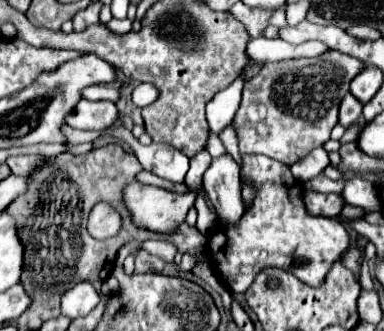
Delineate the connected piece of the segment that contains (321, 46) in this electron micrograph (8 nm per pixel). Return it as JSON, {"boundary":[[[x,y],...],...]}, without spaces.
{"boundary":[[[251,37],[249,47],[247,47],[247,53],[249,53],[249,63],[247,63],[245,67],[255,65],[255,63],[265,65],[265,63],[269,63],[269,61],[283,61],[283,59],[291,59],[291,57],[313,57],[313,55],[321,55],[321,53],[327,53],[327,51],[329,51],[329,47],[327,47],[325,43],[321,43],[321,41],[307,41],[307,43],[301,43],[301,45],[291,45],[291,43],[285,43],[285,41],[281,41],[281,39],[267,39],[267,37],[253,39],[253,37]]]}

